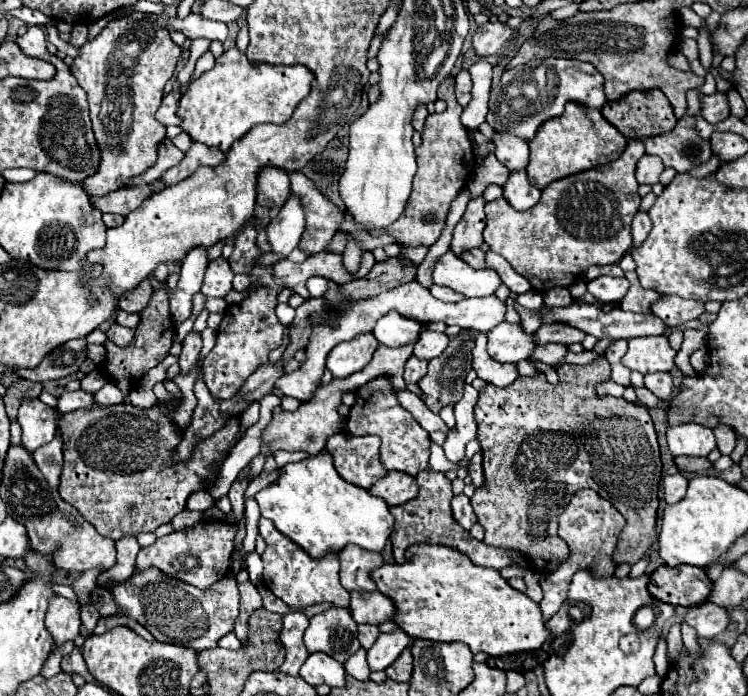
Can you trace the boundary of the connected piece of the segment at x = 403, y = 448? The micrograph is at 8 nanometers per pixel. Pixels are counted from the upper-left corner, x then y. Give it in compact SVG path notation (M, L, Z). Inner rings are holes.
M376 378L374 382L368 382L356 392L356 404L350 408L350 416L346 420L346 432L360 436L360 434L380 434L382 438L382 464L386 470L400 470L410 476L416 476L418 472L428 468L430 458L430 434L412 418L408 410L404 410L398 400L396 392L388 378ZM380 426L380 432L378 432ZM410 442L410 446L408 446ZM408 448L412 452L412 460L408 462Z

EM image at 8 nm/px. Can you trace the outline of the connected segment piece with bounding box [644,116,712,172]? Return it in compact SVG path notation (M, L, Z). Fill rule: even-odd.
M696 116L682 118L674 130L646 138L644 144L646 154L662 158L664 166L674 168L676 172L688 172L690 168L708 162L712 156L710 142L696 134Z

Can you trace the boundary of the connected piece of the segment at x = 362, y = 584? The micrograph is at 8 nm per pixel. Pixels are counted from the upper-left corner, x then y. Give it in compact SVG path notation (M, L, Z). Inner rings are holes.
M346 546L340 558L340 584L350 592L374 592L376 584L370 578L370 572L384 564L384 558L380 554L370 554L368 550L362 550L360 546Z

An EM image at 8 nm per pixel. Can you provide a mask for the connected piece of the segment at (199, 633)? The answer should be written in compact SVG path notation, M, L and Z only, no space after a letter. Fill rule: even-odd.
M156 568L136 572L126 582L116 584L112 588L112 596L122 608L122 614L138 620L156 640L194 648L196 652L218 646L218 640L234 630L240 606L240 594L234 578L224 578L214 586L200 590L180 580L166 578L166 574Z

